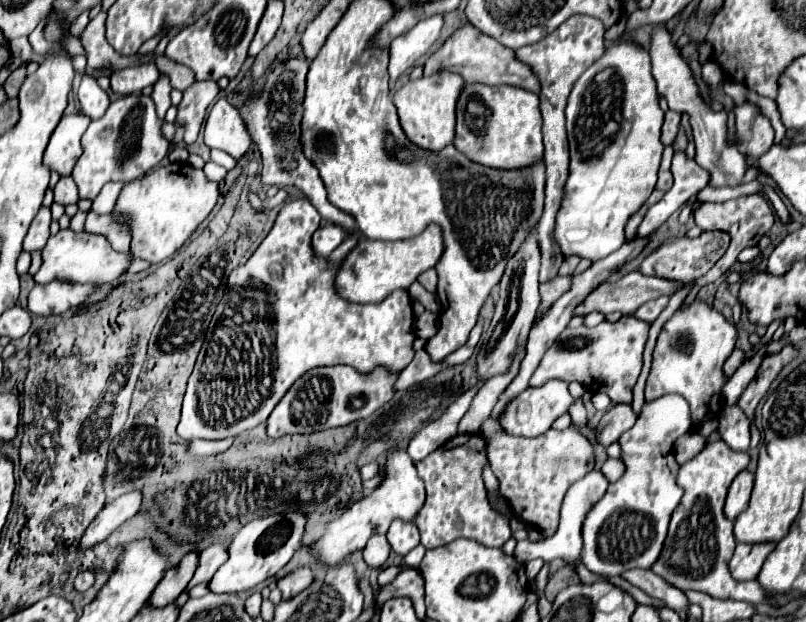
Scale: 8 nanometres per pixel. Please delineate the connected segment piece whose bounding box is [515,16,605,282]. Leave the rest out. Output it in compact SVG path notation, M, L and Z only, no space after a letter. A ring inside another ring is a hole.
M571 16L565 24L561 24L555 32L551 32L543 40L515 50L517 60L527 64L541 84L539 108L543 114L545 176L547 176L545 210L543 210L543 216L537 226L537 238L539 238L539 246L541 246L541 274L539 274L541 282L555 278L559 266L563 264L563 254L559 252L559 248L553 240L555 216L557 216L557 210L561 204L563 186L569 176L569 142L567 142L567 134L565 134L565 114L563 112L565 112L567 98L569 98L569 92L571 92L575 80L581 76L581 72L585 72L585 68L589 68L605 52L603 34L605 34L605 28L603 28L601 20L591 18L591 16Z

